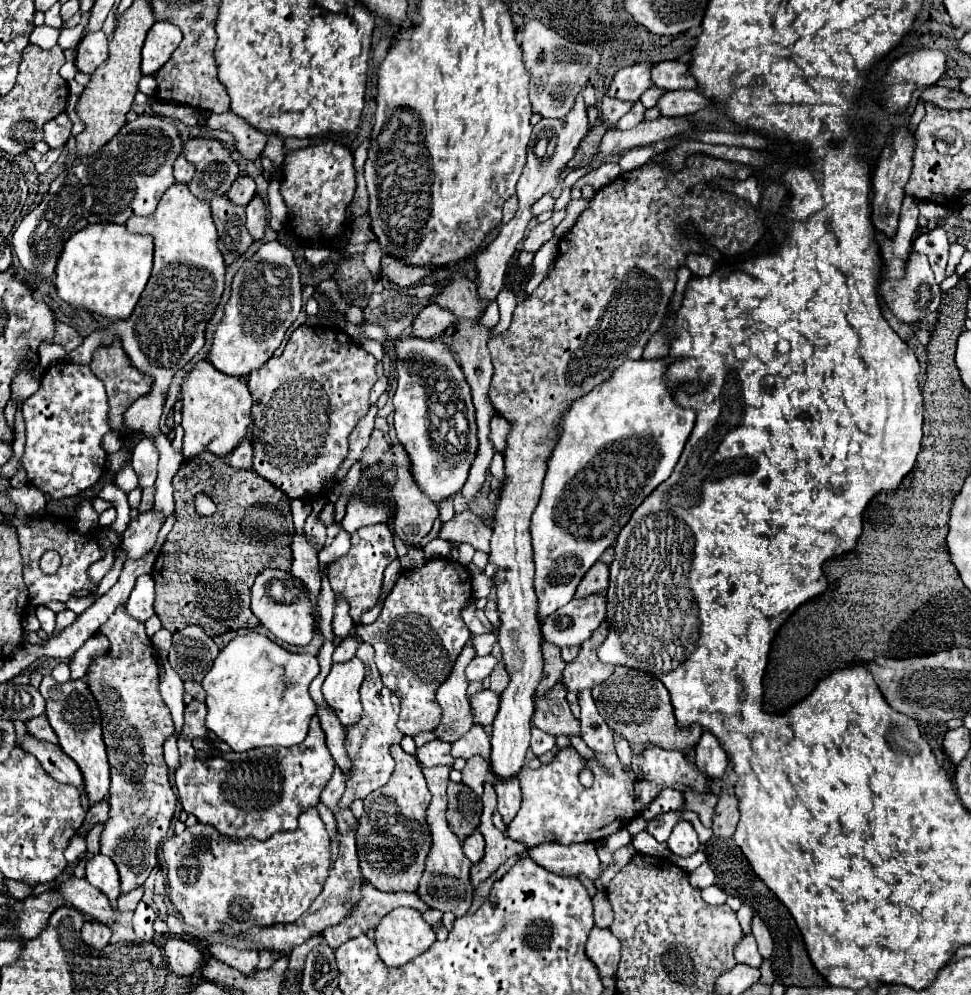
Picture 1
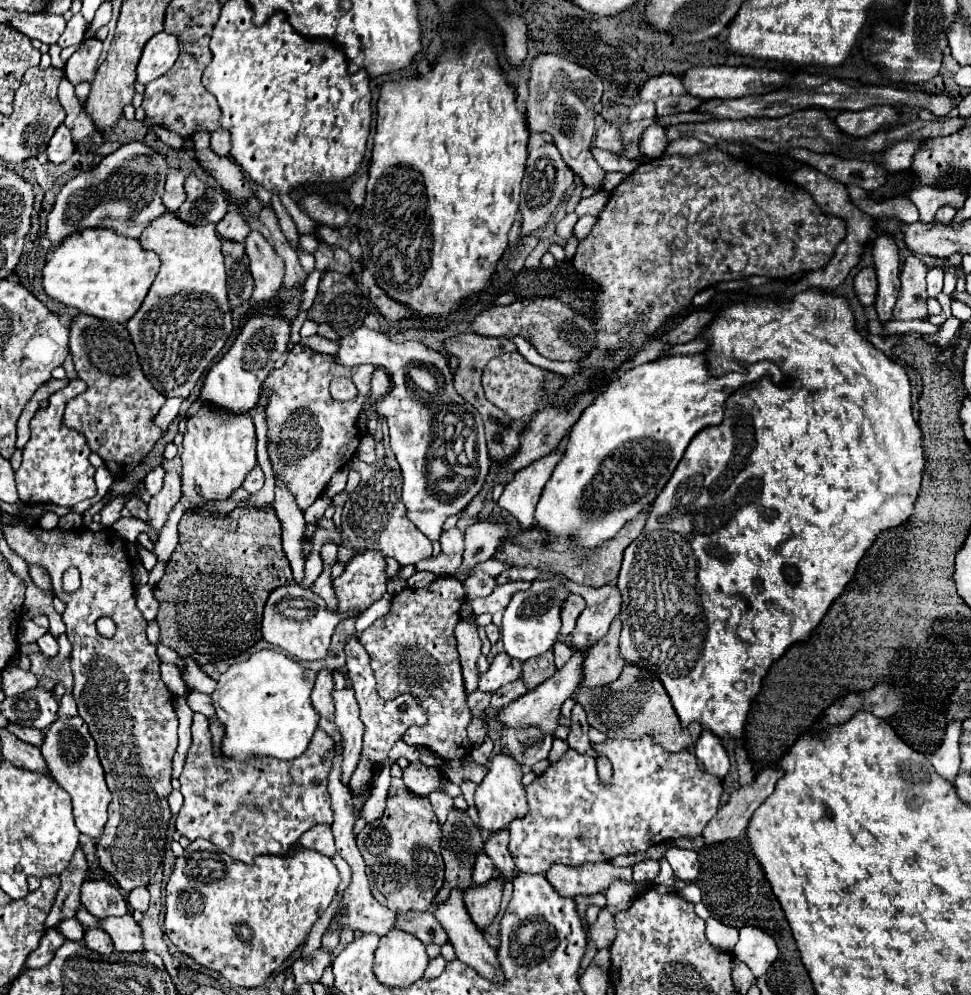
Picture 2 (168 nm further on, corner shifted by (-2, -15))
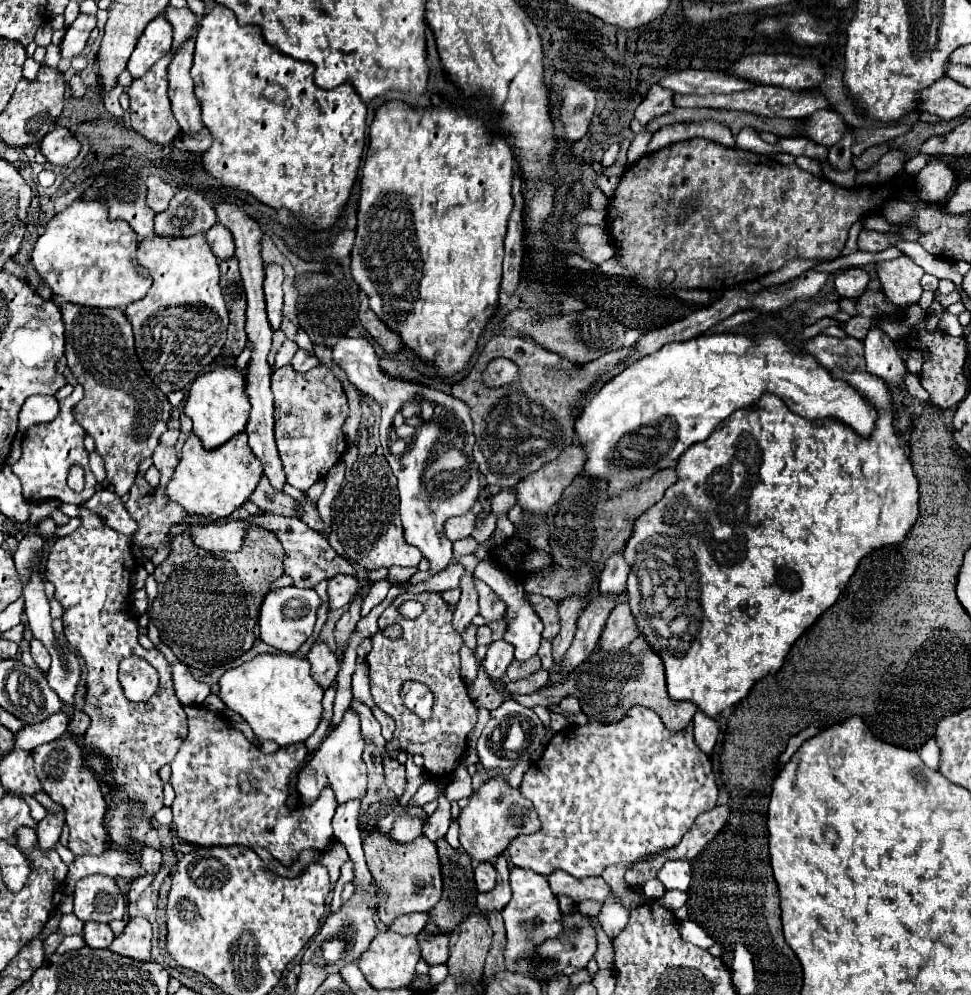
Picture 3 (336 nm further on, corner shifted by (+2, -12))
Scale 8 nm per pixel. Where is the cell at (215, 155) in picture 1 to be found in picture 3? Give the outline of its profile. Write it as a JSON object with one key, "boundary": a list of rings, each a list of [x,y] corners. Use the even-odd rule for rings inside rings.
{"boundary":[[[180,190],[168,210],[154,216],[154,234],[164,238],[186,238],[204,234],[216,224],[216,212],[196,190]]]}

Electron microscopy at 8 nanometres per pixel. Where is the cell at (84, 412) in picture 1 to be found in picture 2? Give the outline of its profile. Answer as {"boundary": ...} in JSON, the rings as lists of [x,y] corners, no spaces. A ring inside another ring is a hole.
{"boundary":[[[82,379],[70,381],[64,389],[56,391],[48,399],[46,409],[38,409],[30,421],[30,441],[24,447],[24,459],[20,469],[16,471],[16,489],[20,501],[24,503],[52,503],[60,507],[74,507],[86,499],[96,497],[94,483],[94,465],[88,461],[92,449],[88,447],[82,433],[68,429],[62,425],[64,407],[70,399],[82,395],[86,391],[86,383]]]}

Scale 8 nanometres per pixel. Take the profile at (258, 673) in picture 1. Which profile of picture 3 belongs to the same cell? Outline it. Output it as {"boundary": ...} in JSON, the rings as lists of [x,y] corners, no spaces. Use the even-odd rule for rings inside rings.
{"boundary":[[[258,654],[220,678],[222,702],[244,716],[260,742],[274,740],[278,746],[304,742],[318,728],[322,720],[322,696],[324,690],[310,676],[308,660],[286,654]]]}

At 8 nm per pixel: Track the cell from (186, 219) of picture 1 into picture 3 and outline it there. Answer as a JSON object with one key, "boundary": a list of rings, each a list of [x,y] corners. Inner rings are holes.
{"boundary":[[[200,234],[180,240],[160,240],[160,236],[142,240],[138,262],[152,276],[148,294],[124,310],[134,328],[138,360],[164,394],[186,390],[226,342],[228,308],[218,286],[218,260]]]}

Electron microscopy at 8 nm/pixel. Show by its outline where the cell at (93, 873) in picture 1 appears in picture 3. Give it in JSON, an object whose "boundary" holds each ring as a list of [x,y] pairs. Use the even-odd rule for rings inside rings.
{"boundary":[[[96,874],[76,882],[74,916],[82,922],[112,922],[126,916],[126,898],[108,876]]]}

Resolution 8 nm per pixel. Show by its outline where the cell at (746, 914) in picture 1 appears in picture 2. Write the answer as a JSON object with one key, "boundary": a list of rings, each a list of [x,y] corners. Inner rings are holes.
{"boundary":[[[742,927],[740,939],[734,947],[734,957],[746,963],[754,977],[760,977],[770,967],[770,961],[776,961],[778,947],[776,941],[758,927]]]}

